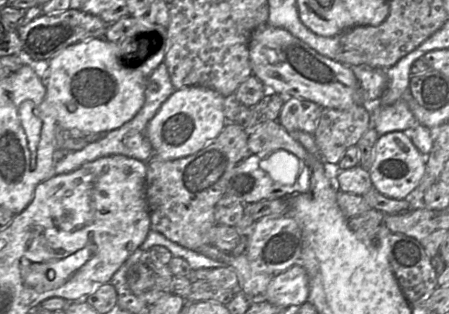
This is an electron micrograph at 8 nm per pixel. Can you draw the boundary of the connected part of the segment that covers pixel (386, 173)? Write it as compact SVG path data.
M395 131L378 137L373 148L373 163L369 168L373 187L389 198L406 199L420 184L426 171L427 158L405 132Z

